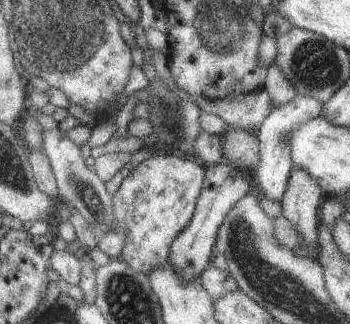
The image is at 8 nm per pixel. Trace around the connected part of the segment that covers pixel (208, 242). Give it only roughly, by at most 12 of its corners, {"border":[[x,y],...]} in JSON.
{"border":[[208,165],[170,262],[183,279],[212,266],[220,225],[255,192],[254,172]]}

